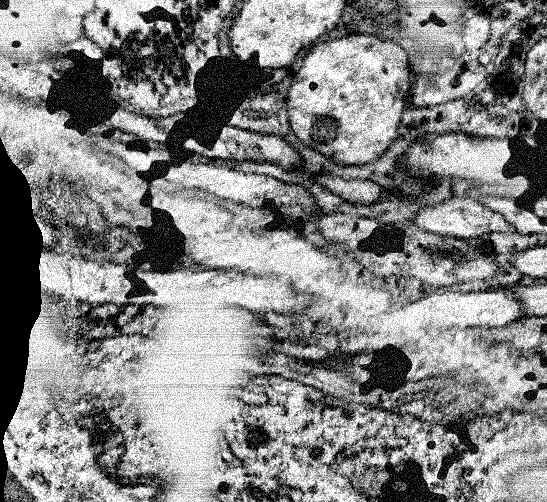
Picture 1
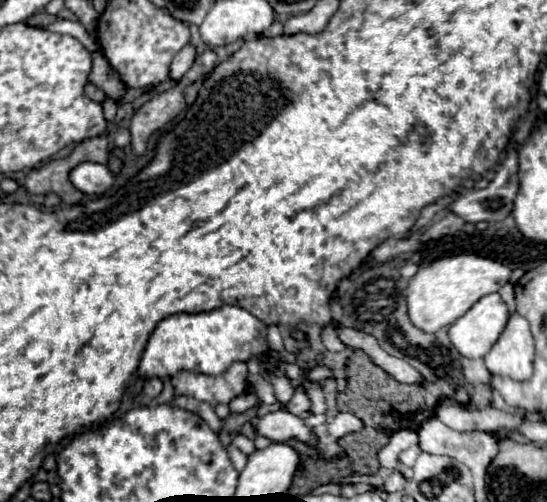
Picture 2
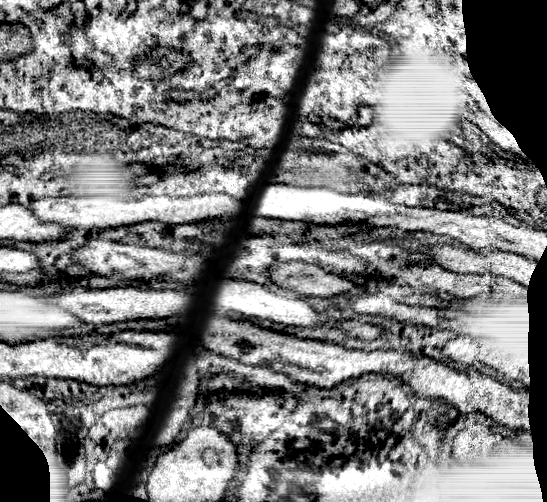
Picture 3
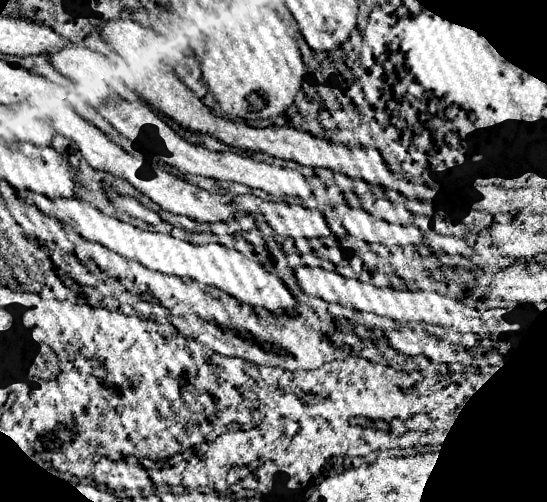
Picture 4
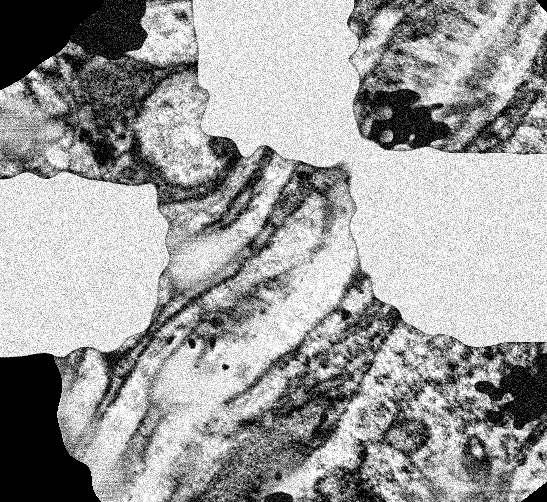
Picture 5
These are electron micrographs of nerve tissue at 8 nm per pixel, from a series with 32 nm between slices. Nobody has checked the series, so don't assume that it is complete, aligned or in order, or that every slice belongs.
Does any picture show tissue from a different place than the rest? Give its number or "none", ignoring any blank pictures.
2

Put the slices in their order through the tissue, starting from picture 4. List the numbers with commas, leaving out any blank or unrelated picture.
4, 5, 3, 1

